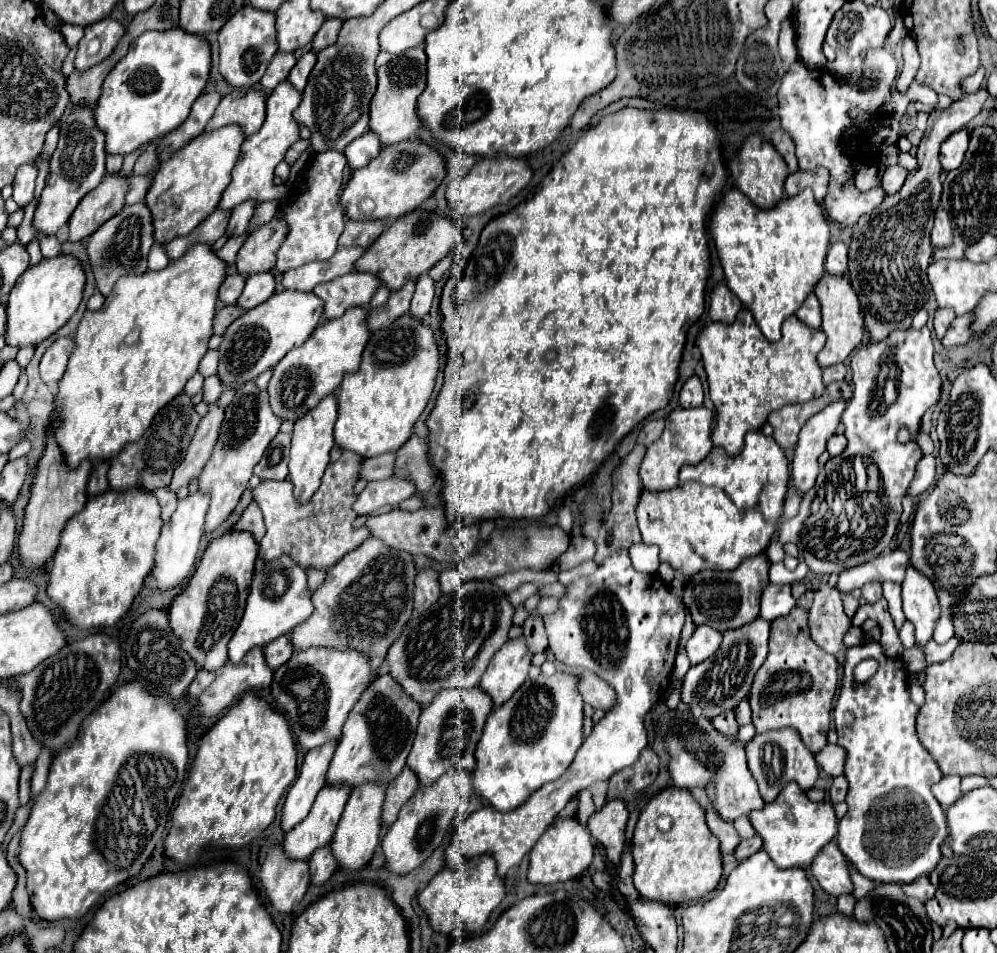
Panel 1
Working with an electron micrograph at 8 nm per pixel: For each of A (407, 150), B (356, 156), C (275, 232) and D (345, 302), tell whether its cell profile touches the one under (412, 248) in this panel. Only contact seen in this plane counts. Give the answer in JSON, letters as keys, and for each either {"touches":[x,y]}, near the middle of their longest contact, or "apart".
{"A":{"touches":[403,215]},"B":"apart","C":"apart","D":{"touches":[372,274]}}

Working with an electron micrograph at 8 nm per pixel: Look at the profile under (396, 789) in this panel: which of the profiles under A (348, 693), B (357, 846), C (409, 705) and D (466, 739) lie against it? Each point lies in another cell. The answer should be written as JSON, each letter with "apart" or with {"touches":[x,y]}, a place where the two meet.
{"A":"apart","B":{"touches":[382,805]},"C":{"touches":[396,775]},"D":{"touches":[415,774]}}

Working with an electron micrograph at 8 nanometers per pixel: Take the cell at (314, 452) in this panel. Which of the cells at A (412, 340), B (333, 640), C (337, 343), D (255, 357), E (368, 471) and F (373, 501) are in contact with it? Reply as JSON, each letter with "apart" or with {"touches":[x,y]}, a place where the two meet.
{"A":{"touches":[336,418]},"B":"apart","C":{"touches":[316,405]},"D":"apart","E":"apart","F":"apart"}

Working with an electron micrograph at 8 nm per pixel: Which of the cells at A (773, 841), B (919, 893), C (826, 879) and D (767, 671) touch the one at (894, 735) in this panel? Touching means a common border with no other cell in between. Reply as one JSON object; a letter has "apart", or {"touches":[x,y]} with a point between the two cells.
{"A":{"touches":[837,830]},"B":{"touches":[915,879]},"C":{"touches":[842,853]},"D":{"touches":[833,706]}}

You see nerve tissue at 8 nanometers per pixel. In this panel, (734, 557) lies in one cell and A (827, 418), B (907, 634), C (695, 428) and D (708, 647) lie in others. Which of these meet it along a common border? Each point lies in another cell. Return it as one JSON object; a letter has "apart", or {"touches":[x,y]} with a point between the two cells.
{"A":{"touches":[790,475]},"B":"apart","C":{"touches":[678,474]},"D":"apart"}

